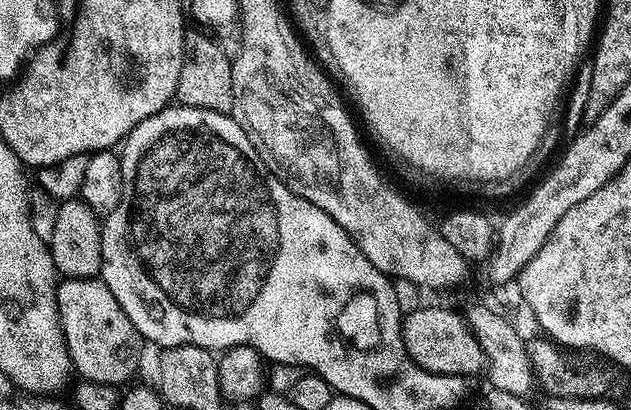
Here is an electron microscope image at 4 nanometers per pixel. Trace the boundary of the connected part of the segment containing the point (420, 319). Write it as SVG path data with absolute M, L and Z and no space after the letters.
M424 305L420 310L403 316L402 332L404 348L421 372L429 371L430 374L441 377L450 375L473 377L472 375L478 374L479 371L481 374L485 370L484 354L475 337L472 336L467 322L444 307Z

